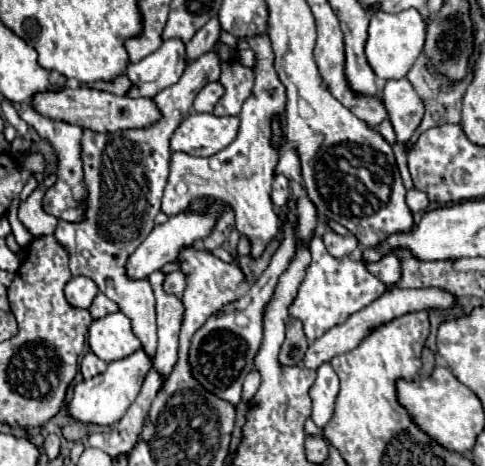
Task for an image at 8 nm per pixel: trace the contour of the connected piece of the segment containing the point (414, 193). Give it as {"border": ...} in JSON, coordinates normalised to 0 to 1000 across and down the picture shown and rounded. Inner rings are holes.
{"border":[[[839,408],[839,442],[847,446],[847,455],[860,455],[860,451],[876,451],[885,442],[885,425],[880,416],[872,416],[868,408]]]}

